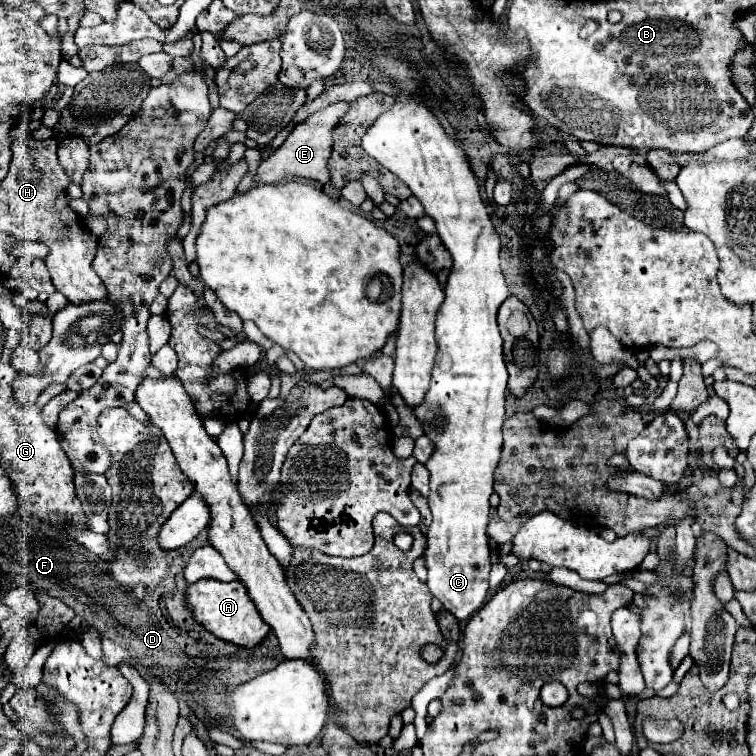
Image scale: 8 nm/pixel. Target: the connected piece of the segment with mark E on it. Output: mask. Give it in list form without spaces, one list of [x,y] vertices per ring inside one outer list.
[[[339,101],[339,103],[333,103],[333,105],[325,107],[321,113],[315,113],[305,123],[297,125],[293,129],[293,133],[287,137],[287,141],[269,159],[265,159],[259,165],[257,175],[253,177],[255,185],[263,185],[263,183],[283,183],[289,177],[313,179],[313,181],[319,181],[321,185],[329,183],[327,159],[331,155],[331,145],[333,145],[331,133],[333,133],[333,127],[337,125],[337,121],[343,117],[343,113],[347,113],[347,109],[349,109],[349,103]]]

